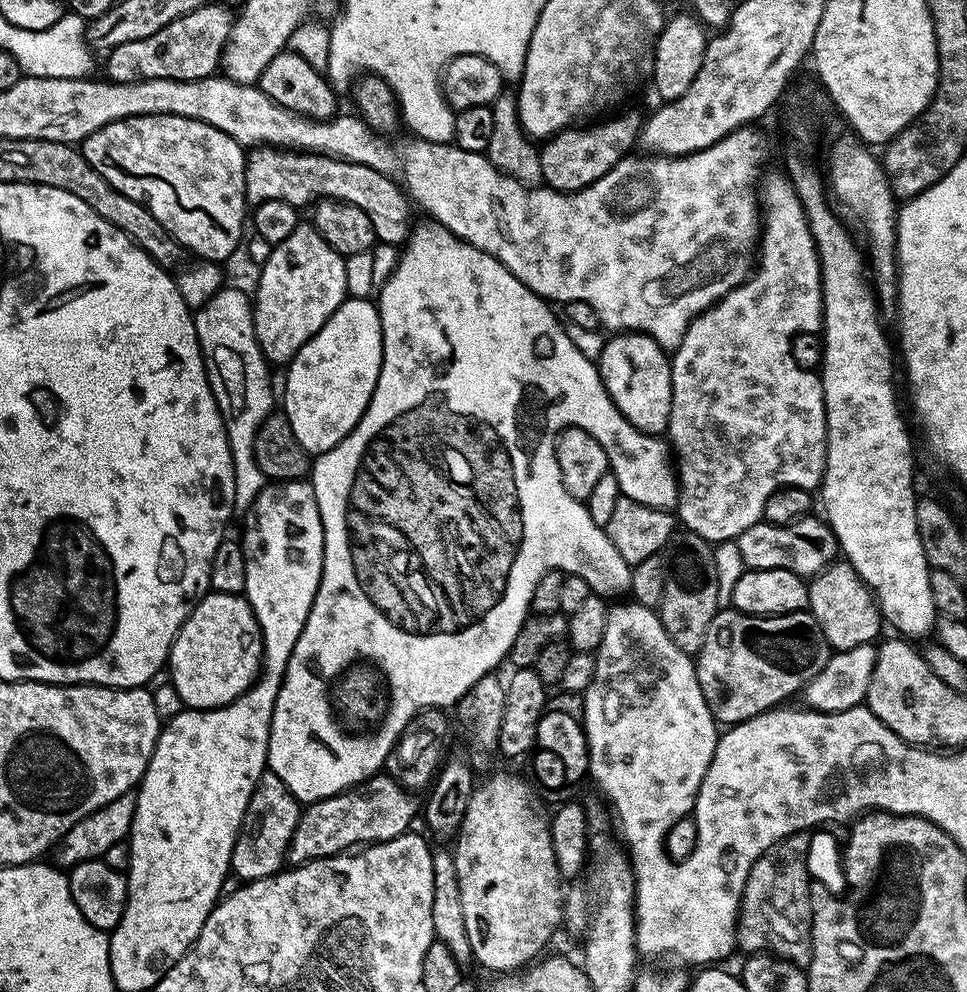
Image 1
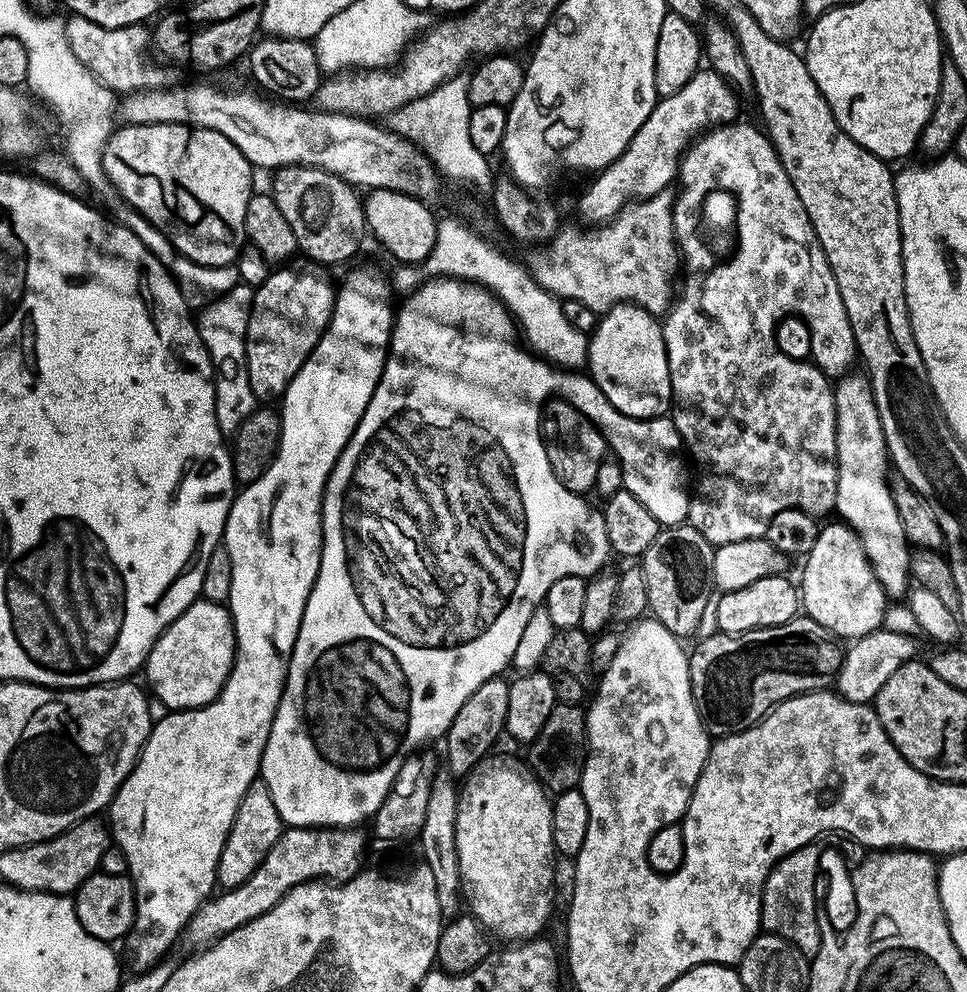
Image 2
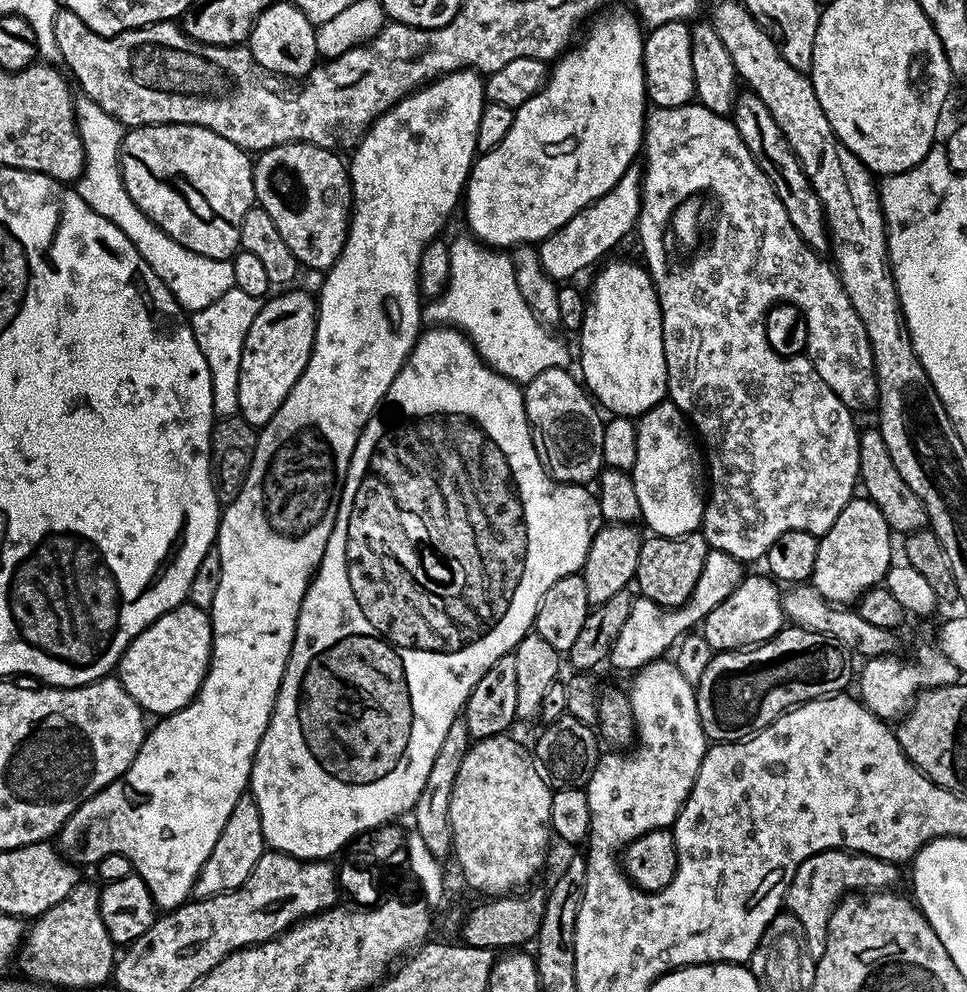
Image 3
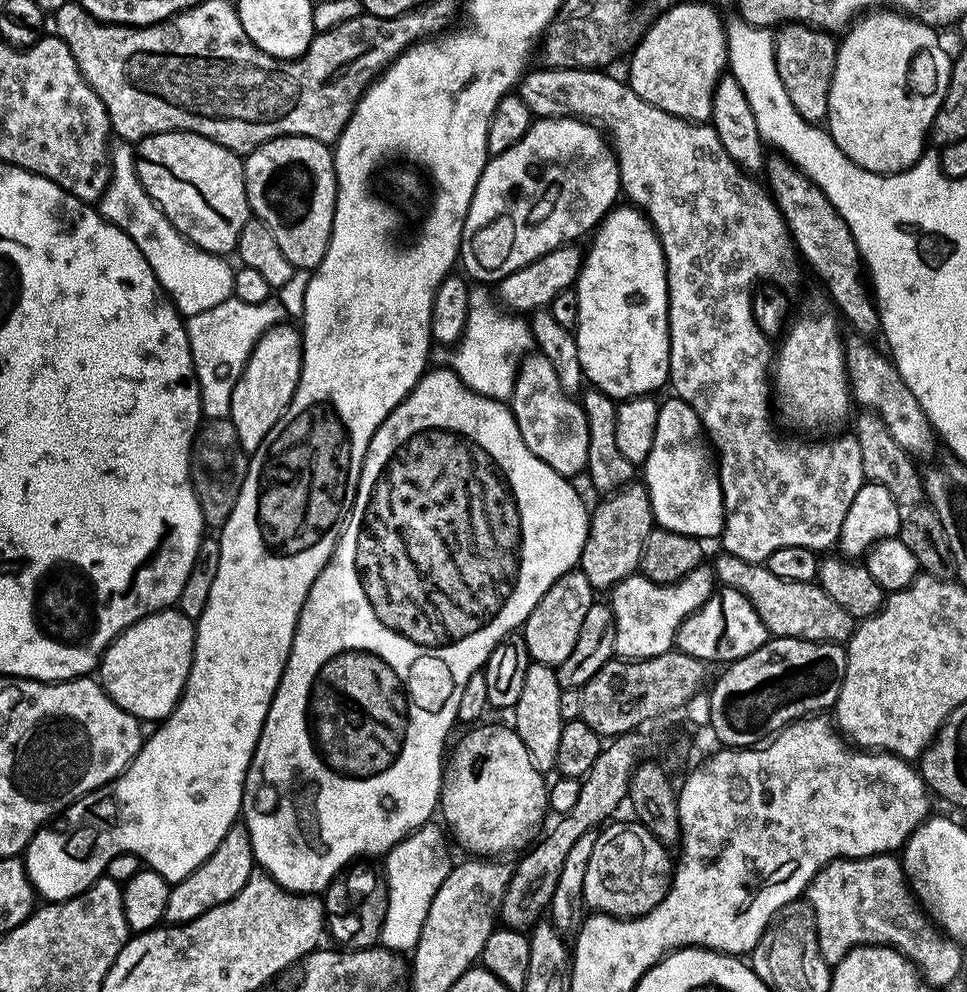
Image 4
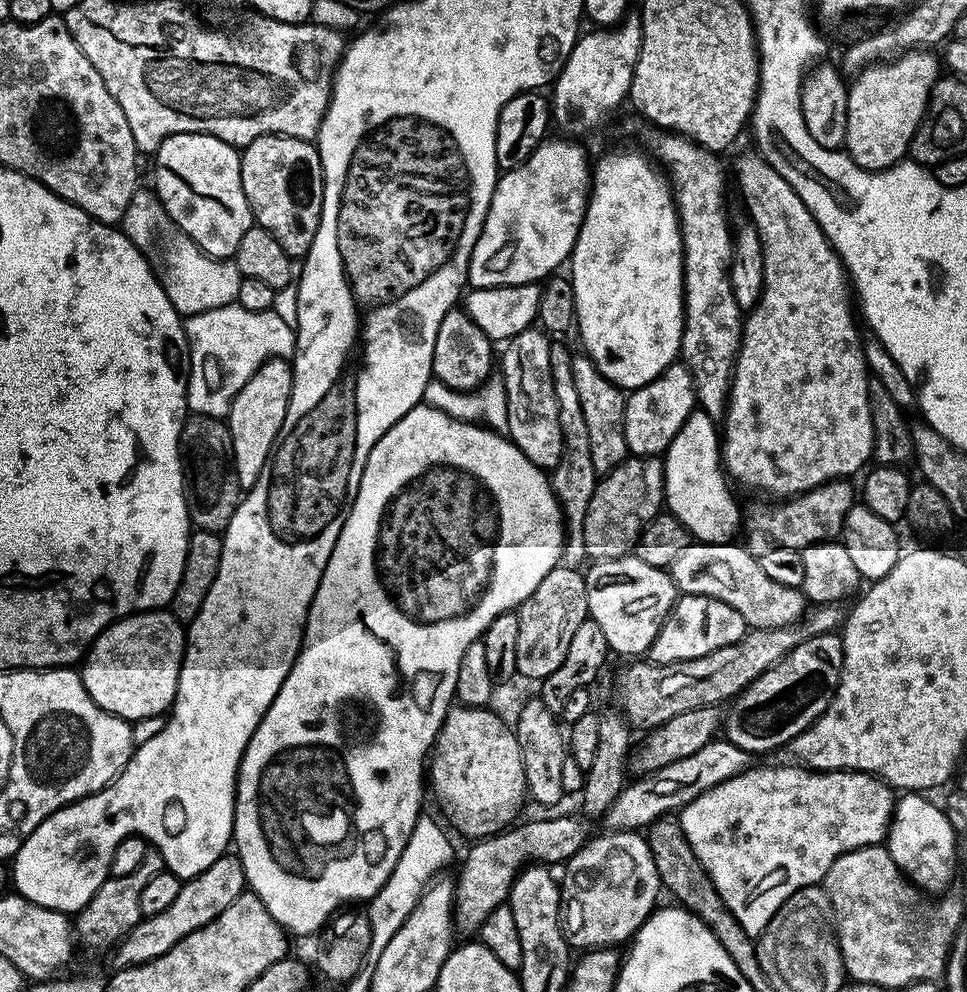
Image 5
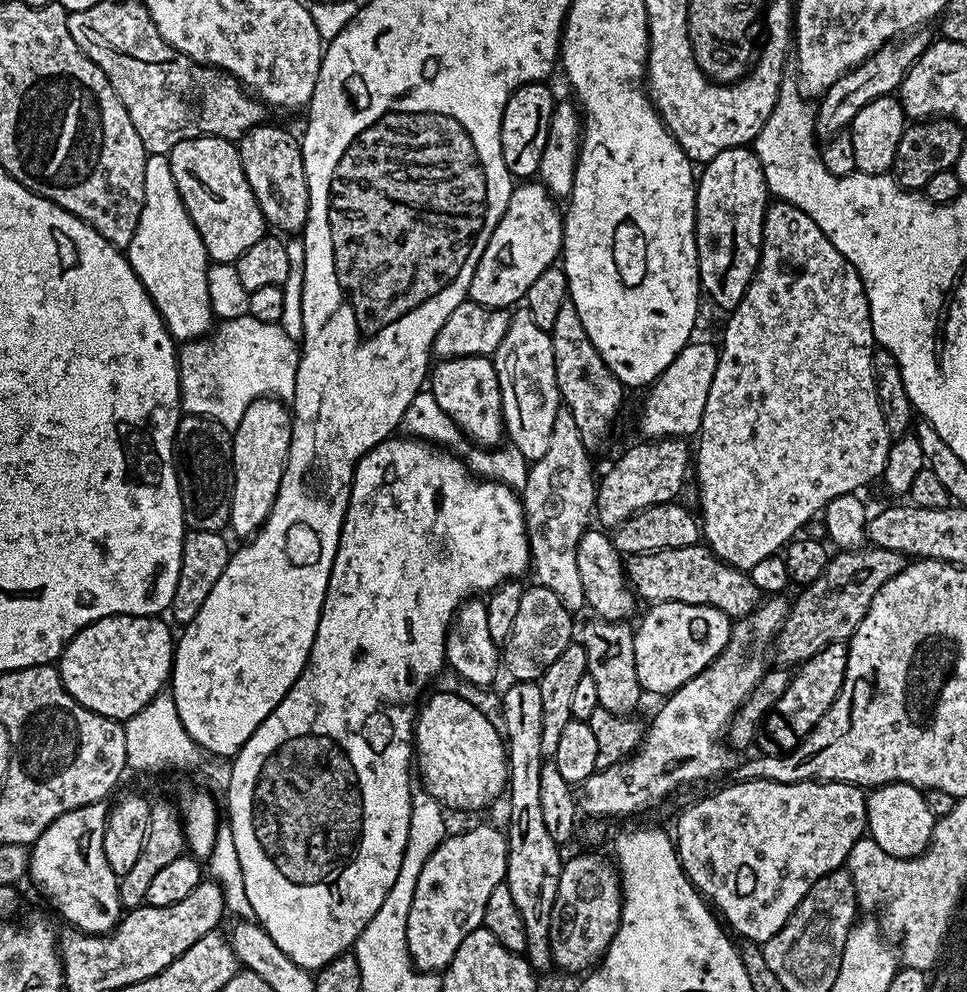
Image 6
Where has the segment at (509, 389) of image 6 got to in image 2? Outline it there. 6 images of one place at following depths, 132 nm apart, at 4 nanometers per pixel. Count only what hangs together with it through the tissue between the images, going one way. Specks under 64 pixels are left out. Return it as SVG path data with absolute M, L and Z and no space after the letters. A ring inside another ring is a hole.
M553 398L544 405L542 416L544 449L556 480L563 488L569 488L571 492L591 493L596 487L598 466L606 458L604 436L573 404L567 404L565 400L559 398Z

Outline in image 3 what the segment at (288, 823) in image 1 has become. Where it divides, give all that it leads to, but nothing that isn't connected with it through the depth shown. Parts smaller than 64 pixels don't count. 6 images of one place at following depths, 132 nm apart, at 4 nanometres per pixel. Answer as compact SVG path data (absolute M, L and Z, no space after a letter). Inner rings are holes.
M251 794L242 795L238 802L234 802L234 810L230 810L230 818L226 818L226 826L222 826L218 842L214 842L214 850L210 850L210 858L206 858L200 867L200 873L192 887L192 896L197 900L205 900L240 888L265 850L266 834L262 830L262 818L258 814L256 799Z

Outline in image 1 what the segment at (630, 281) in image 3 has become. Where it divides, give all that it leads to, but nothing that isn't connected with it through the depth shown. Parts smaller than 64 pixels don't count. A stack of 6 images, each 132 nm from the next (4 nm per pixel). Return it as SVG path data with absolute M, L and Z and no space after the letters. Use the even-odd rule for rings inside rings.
M643 332L616 334L611 339L605 343L598 361L600 377L610 398L640 432L649 432L652 436L667 433L672 409L672 365L669 353Z

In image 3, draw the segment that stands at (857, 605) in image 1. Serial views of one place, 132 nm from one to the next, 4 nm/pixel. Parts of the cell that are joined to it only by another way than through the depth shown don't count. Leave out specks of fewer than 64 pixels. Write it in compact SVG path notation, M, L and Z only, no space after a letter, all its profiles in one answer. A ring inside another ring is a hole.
M854 498L844 507L842 514L834 518L834 526L819 537L818 558L814 558L810 584L832 604L848 606L859 601L863 592L883 581L893 563L892 539L894 533L886 518L882 518L882 510L878 510L870 499Z

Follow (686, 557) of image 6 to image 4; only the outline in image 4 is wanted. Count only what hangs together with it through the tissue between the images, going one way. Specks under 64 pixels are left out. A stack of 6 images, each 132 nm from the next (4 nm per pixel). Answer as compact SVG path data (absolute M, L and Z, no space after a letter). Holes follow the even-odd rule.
M725 552L720 556L714 563L717 581L743 593L758 610L759 617L773 637L797 637L806 641L844 644L855 632L856 621L853 616L830 598L819 583L782 580L767 565L748 563Z

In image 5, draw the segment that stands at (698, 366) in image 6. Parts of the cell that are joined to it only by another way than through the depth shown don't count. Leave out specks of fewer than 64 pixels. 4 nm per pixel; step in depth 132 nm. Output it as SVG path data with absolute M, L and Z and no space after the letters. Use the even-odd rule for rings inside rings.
M673 362L658 378L646 382L646 386L635 389L624 401L624 433L629 453L634 456L655 456L667 452L670 442L674 442L674 434L682 430L682 422L697 411L696 384L692 381L692 371L683 362Z

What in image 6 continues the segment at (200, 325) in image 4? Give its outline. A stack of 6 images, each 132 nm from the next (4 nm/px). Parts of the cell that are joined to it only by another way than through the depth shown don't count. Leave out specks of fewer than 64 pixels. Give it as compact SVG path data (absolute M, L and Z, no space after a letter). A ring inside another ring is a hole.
M292 238L287 241L290 254L290 274L286 274L283 284L284 302L283 323L288 324L288 333L284 326L261 322L253 316L239 316L236 319L221 321L210 335L185 343L179 349L180 362L180 403L183 411L190 416L205 416L218 422L223 428L234 430L250 402L260 396L275 396L277 399L290 402L297 384L297 370L300 365L301 347L299 342L304 338L302 326L302 286L304 285L304 241Z

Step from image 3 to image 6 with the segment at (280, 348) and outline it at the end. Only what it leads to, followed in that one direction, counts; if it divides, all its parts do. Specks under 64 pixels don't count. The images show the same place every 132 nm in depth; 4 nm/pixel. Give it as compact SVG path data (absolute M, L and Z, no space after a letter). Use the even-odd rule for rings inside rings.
M260 396L250 402L242 416L242 422L232 432L232 519L231 531L236 531L240 538L251 538L266 522L270 510L274 506L274 498L278 494L278 486L282 482L284 462L288 459L290 438L292 437L292 413L285 401L272 396Z

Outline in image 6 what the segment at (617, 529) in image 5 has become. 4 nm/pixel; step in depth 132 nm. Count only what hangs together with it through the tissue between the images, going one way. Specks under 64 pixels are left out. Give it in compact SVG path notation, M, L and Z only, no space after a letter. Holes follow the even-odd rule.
M669 438L667 440L648 440L628 448L612 464L612 469L598 480L596 490L595 519L605 524L608 530L615 530L626 521L641 512L644 508L653 508L655 504L671 504L677 499L680 487L684 484L684 475L690 472L690 444L684 438Z

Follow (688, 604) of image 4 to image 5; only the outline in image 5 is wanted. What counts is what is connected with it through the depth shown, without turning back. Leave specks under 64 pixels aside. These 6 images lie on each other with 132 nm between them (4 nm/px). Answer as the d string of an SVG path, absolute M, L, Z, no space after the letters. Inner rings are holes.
M634 554L619 556L616 560L597 560L591 566L593 568L590 570L587 569L584 577L584 581L586 582L586 602L588 603L589 617L594 622L598 622L598 626L602 626L602 634L606 634L606 642L608 643L608 647L613 653L615 653L615 655L617 652L620 656L632 656L628 658L643 657L640 655L642 655L643 652L645 655L645 653L651 649L654 638L658 638L658 630L662 630L662 626L666 622L666 618L671 614L673 606L676 605L678 591L675 586L675 582L673 582L672 577L667 571L665 571L665 569L650 566L650 562L642 562L642 558L638 558Z

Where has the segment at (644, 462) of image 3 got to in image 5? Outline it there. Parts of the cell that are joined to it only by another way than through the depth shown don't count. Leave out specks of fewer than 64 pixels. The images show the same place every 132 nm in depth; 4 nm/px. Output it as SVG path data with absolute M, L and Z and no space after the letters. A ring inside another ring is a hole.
M694 411L686 422L682 422L682 430L674 434L674 442L670 442L667 452L663 453L664 461L664 499L671 515L684 524L689 537L702 544L727 544L733 539L736 527L742 524L742 508L736 505L734 497L728 493L729 481L722 467L722 440L718 435L717 421L710 414Z

